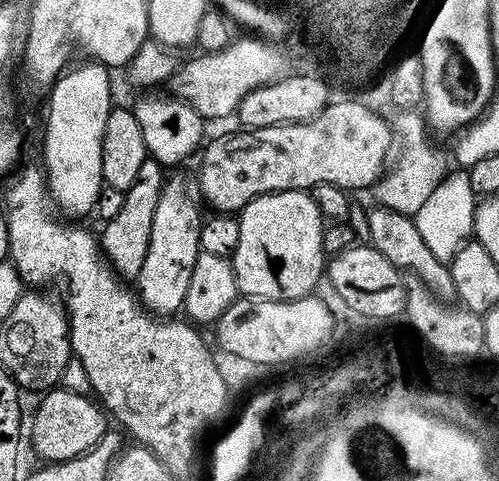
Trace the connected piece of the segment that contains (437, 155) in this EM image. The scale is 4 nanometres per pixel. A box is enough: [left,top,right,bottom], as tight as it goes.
[373,109,450,217]

